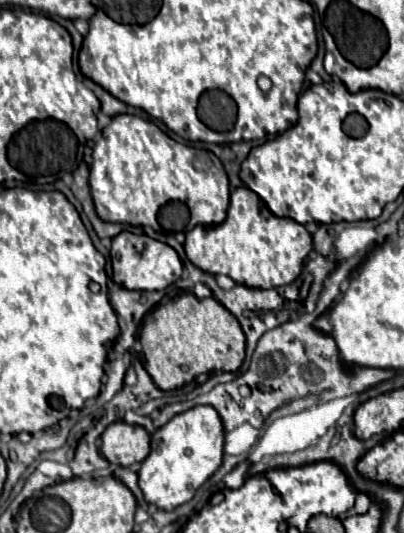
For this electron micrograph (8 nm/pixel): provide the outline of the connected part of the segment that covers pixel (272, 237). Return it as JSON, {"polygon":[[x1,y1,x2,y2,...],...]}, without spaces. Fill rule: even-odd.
{"polygon":[[237,187,231,193,227,219,221,225,195,227,187,231,185,253,193,265,205,273,223,273,235,283,257,289,275,289,293,283,303,267,305,257,313,249,307,229,293,221,275,217,263,201,247,187]]}

